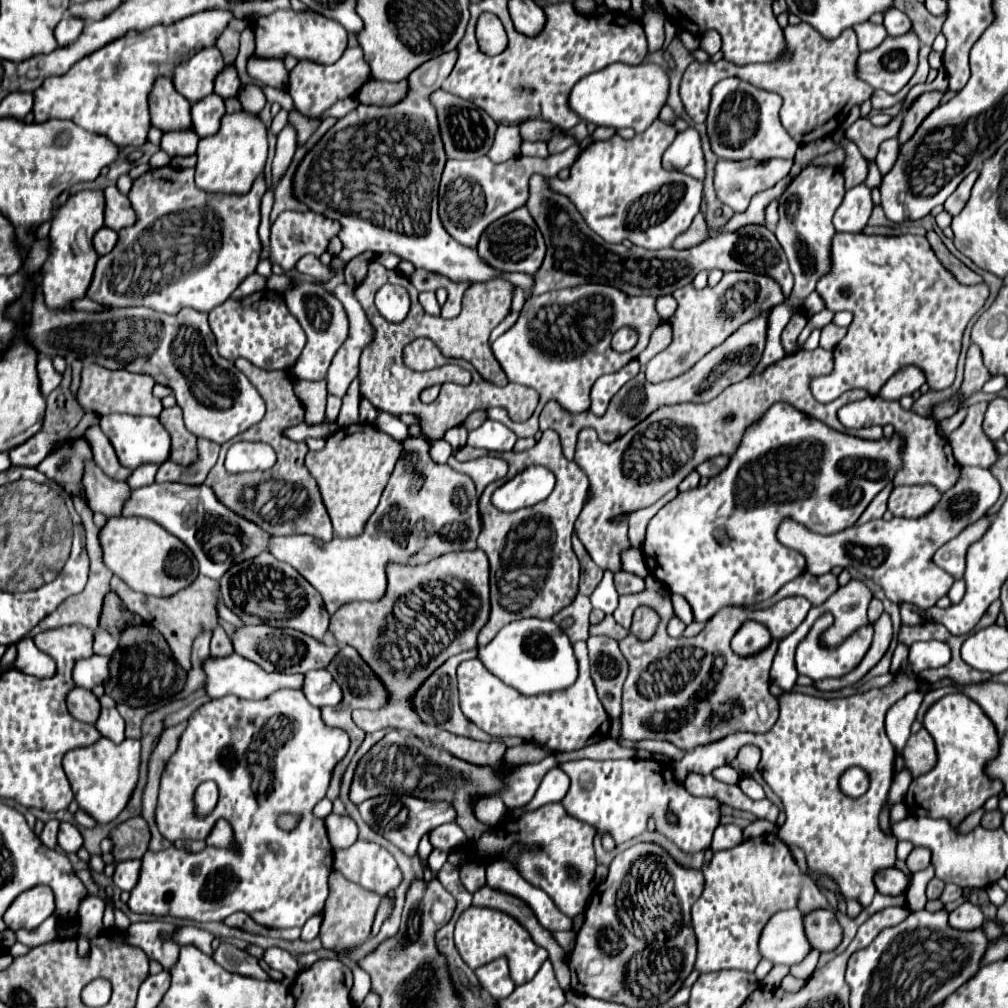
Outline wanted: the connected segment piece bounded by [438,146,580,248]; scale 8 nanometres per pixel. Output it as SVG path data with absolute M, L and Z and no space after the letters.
M572 146L566 152L560 152L548 158L516 156L502 164L494 164L488 156L480 156L474 160L448 160L442 174L442 182L440 182L440 194L438 194L442 226L462 246L476 248L478 238L488 224L526 204L528 180L532 174L556 176L562 168L572 166L578 154L580 154L580 148Z

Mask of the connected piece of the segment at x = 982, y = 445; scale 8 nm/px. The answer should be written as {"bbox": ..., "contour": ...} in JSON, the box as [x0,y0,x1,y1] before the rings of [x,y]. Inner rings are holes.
{"bbox":[948,402,998,466],"contour":[[[986,402],[968,406],[968,414],[960,428],[956,428],[950,436],[948,442],[954,450],[954,458],[958,464],[968,464],[968,466],[992,466],[998,458],[994,444],[986,438],[982,432],[982,420],[984,420],[984,410]]]}

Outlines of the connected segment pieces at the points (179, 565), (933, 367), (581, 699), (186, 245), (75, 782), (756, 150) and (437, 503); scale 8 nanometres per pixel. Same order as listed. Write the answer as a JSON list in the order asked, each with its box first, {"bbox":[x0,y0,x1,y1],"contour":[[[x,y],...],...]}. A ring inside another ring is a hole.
[{"bbox":[100,516,198,596],"contour":[[[110,516],[100,528],[100,546],[106,568],[122,578],[132,590],[148,596],[172,596],[184,586],[190,586],[198,574],[192,550],[148,518]]]},{"bbox":[816,232,988,400],"contour":[[[836,232],[832,240],[832,270],[817,282],[816,292],[828,310],[850,310],[854,320],[848,326],[846,336],[834,348],[832,400],[852,388],[862,388],[876,396],[888,378],[904,366],[918,366],[926,374],[926,382],[932,390],[944,390],[954,382],[962,332],[970,318],[984,306],[988,298],[988,286],[984,282],[974,286],[958,284],[934,256],[936,254],[924,236],[874,236]]]},{"bbox":[458,642,608,752],"contour":[[[586,642],[574,644],[574,656],[578,660],[578,678],[572,686],[548,692],[548,694],[536,694],[536,696],[524,696],[518,690],[506,686],[498,676],[488,672],[484,664],[476,660],[462,662],[458,666],[458,692],[460,692],[460,708],[466,714],[468,720],[472,720],[476,726],[480,726],[490,736],[518,736],[524,742],[546,746],[552,752],[570,752],[580,750],[590,742],[596,742],[600,736],[604,738],[608,734],[608,714],[602,708],[594,682],[590,678],[590,662],[588,662],[588,650]]]},{"bbox":[86,164,266,314],"contour":[[[168,164],[168,166],[156,168],[156,170],[148,170],[146,174],[142,174],[140,178],[136,178],[132,182],[132,188],[128,192],[128,198],[132,202],[132,208],[134,208],[138,220],[136,220],[134,226],[124,228],[124,230],[118,232],[118,242],[116,242],[116,246],[114,246],[114,250],[110,254],[104,254],[104,256],[98,258],[92,282],[90,282],[88,290],[86,290],[86,296],[90,300],[102,304],[102,306],[146,306],[146,308],[154,308],[154,310],[160,310],[160,312],[166,312],[166,314],[176,314],[178,310],[190,306],[190,308],[200,310],[200,312],[210,312],[212,308],[216,308],[224,300],[228,300],[230,294],[240,286],[240,282],[256,270],[256,264],[258,264],[260,252],[262,252],[262,242],[258,238],[258,226],[260,226],[260,200],[262,200],[264,192],[266,192],[264,176],[258,176],[254,180],[250,192],[246,192],[246,194],[214,194],[214,192],[204,192],[204,190],[196,188],[196,184],[194,184],[194,168],[174,168],[174,166]],[[152,244],[166,244],[166,248],[168,248],[166,254],[176,254],[176,262],[172,262],[174,264],[174,272],[168,274],[168,270],[166,270],[166,264],[170,260],[164,260],[162,264],[150,264],[150,262],[146,264],[146,246],[152,246]]]},{"bbox":[62,738,140,824],"contour":[[[100,738],[92,746],[68,750],[62,760],[62,768],[70,780],[78,806],[86,810],[98,824],[112,822],[126,808],[128,798],[138,782],[138,764],[140,742],[132,738],[126,738],[120,744],[114,744],[108,738]]]},{"bbox":[706,78,798,162],"contour":[[[726,78],[718,82],[712,90],[710,112],[706,118],[712,152],[724,160],[764,162],[772,158],[794,158],[798,146],[780,124],[780,106],[782,98],[778,94],[760,90],[740,78]]]},{"bbox":[268,438,480,614],"contour":[[[414,438],[404,442],[402,456],[398,458],[394,472],[382,492],[380,504],[376,512],[368,518],[364,532],[354,538],[334,536],[328,542],[320,542],[308,534],[290,534],[290,536],[272,536],[268,544],[268,552],[274,554],[276,560],[290,564],[296,568],[322,596],[324,608],[328,614],[334,614],[344,602],[358,600],[380,600],[386,590],[386,564],[424,564],[436,558],[438,554],[456,552],[456,550],[474,550],[476,538],[480,534],[480,518],[478,518],[478,500],[476,488],[470,476],[456,472],[448,464],[436,464],[430,456],[430,444],[426,440]]]}]

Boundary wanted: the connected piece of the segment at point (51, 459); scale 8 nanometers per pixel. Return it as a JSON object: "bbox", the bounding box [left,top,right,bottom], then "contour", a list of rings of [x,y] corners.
{"bbox":[38,438,92,494],"contour":[[[84,438],[76,442],[66,442],[58,446],[48,458],[38,466],[50,480],[58,482],[70,494],[82,494],[80,474],[84,472],[84,458],[92,458],[92,450]]]}

